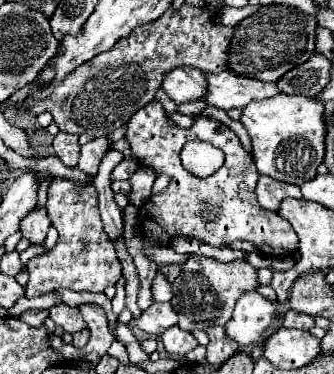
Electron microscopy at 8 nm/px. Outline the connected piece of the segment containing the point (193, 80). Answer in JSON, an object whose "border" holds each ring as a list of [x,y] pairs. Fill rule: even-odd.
{"border":[[[176,68],[164,74],[162,88],[176,104],[200,100],[206,94],[204,72],[196,68]]]}

